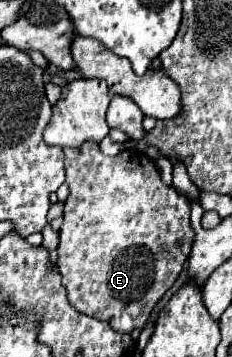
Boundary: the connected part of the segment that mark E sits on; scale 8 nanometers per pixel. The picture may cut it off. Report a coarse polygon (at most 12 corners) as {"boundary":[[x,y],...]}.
{"boundary":[[64,148],[58,270],[78,312],[144,328],[190,202],[138,150]]}

